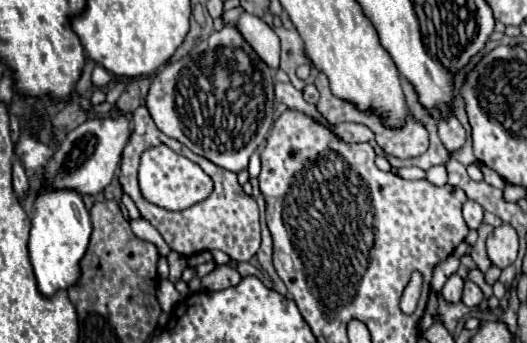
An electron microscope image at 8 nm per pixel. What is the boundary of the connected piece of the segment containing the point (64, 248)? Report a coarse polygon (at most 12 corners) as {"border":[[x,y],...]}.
{"border":[[40,190],[28,238],[44,296],[80,278],[92,224],[76,190]]}

